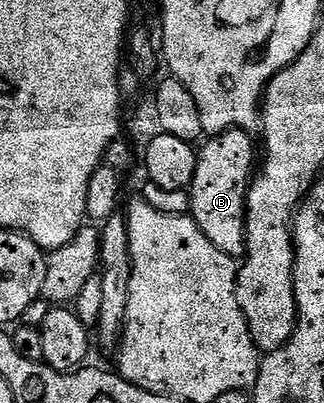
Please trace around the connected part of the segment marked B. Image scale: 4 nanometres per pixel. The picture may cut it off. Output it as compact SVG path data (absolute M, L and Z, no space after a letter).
M237 128L207 137L198 150L196 176L189 189L190 217L220 252L235 260L246 257L246 193L256 170L256 142L250 137L247 131Z

